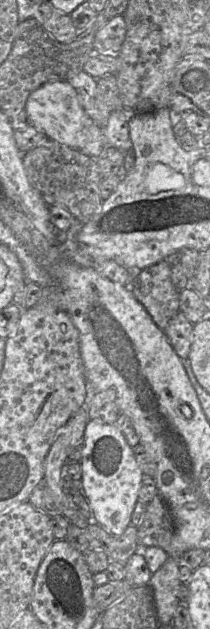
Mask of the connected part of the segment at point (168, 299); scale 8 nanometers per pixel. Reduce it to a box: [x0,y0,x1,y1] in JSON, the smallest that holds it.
[131,261,180,332]

